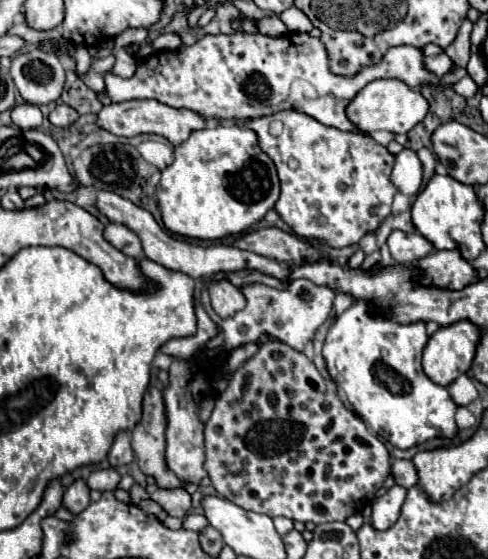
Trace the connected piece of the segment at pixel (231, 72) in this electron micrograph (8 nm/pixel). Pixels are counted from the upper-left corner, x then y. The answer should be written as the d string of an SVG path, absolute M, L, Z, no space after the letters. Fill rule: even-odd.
M235 31L233 35L207 35L193 47L179 47L175 51L157 51L149 59L137 65L131 79L105 75L105 89L111 101L129 99L155 99L169 107L185 107L207 115L207 119L219 119L221 123L235 123L237 119L255 119L273 115L283 109L301 111L323 125L337 127L341 131L355 131L345 117L345 105L375 79L399 79L411 89L433 85L443 89L441 79L425 69L425 57L421 49L401 45L391 47L379 63L363 67L351 77L335 75L329 67L329 55L321 39L309 33L267 37L261 33L245 35ZM301 81L301 97L295 93L295 85Z

